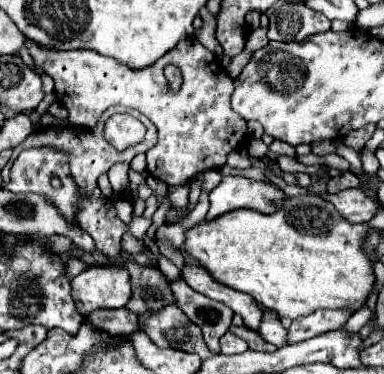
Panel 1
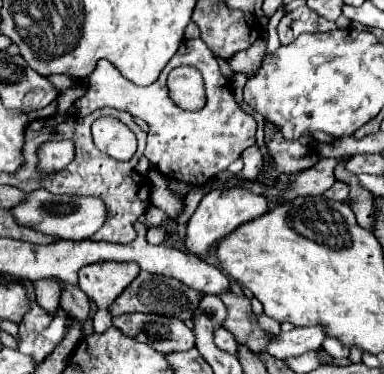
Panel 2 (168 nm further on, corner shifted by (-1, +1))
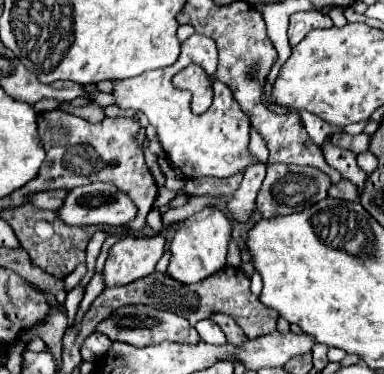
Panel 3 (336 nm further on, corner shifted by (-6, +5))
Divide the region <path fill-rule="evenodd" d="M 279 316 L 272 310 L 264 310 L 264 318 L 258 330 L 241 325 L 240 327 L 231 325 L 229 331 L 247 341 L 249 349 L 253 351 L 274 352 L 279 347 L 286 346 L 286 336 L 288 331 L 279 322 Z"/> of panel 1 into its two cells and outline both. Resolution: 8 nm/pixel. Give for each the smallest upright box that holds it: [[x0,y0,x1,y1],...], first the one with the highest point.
[[257,310,288,347],[229,325,278,352]]

